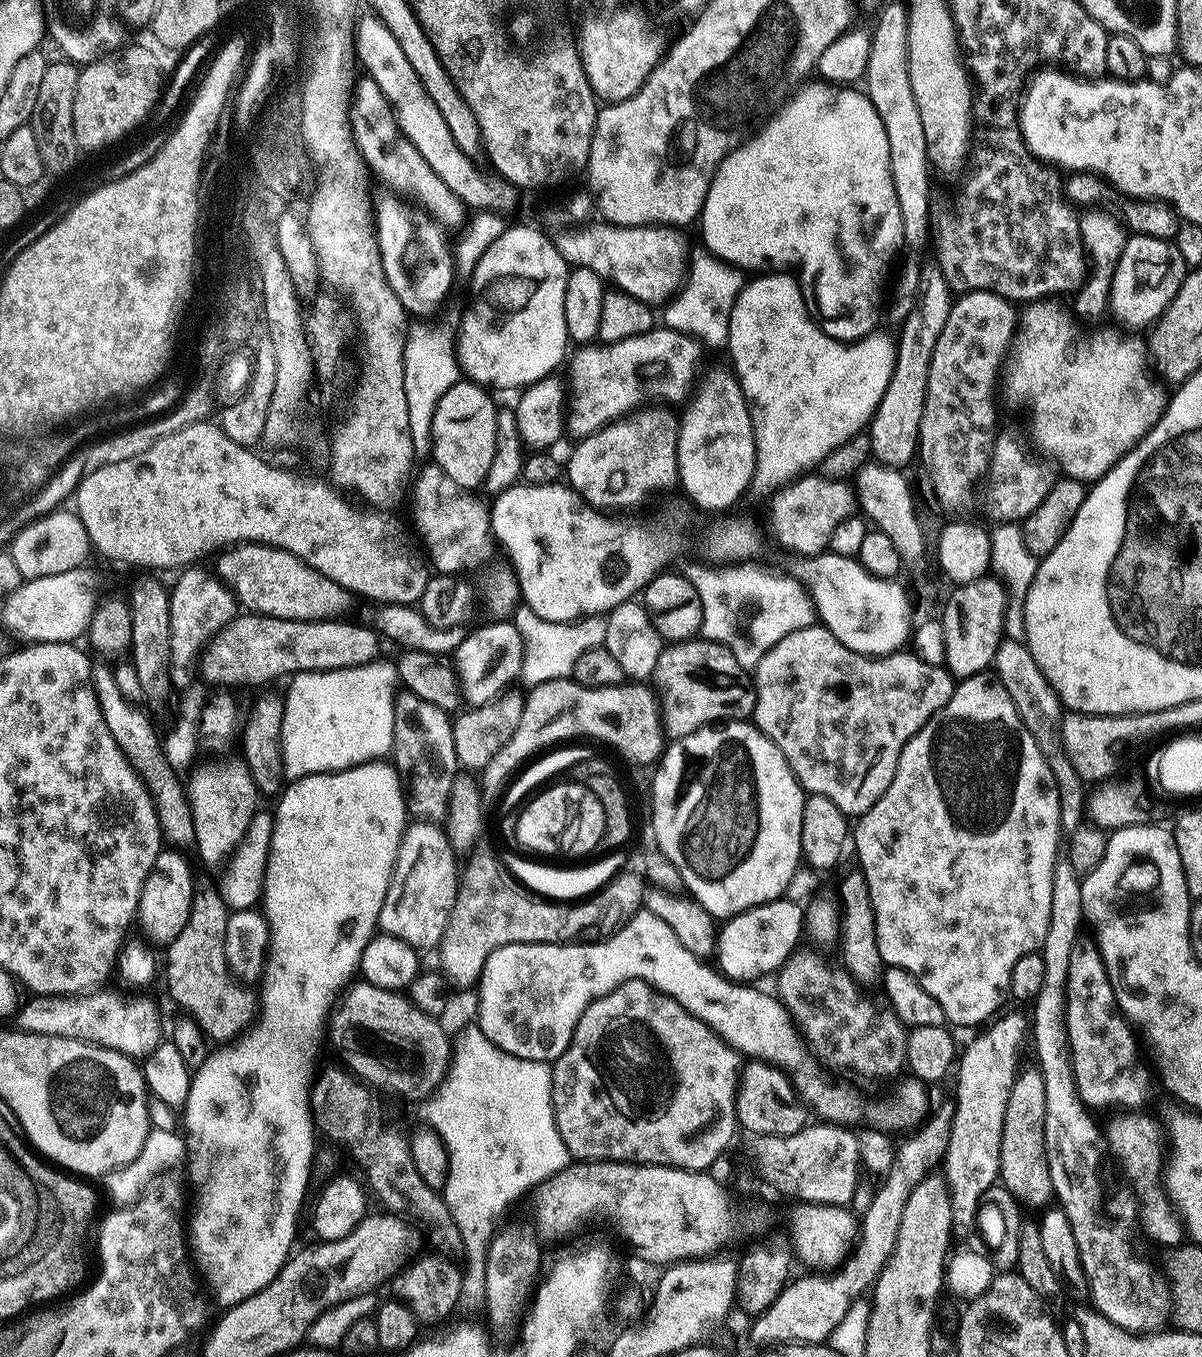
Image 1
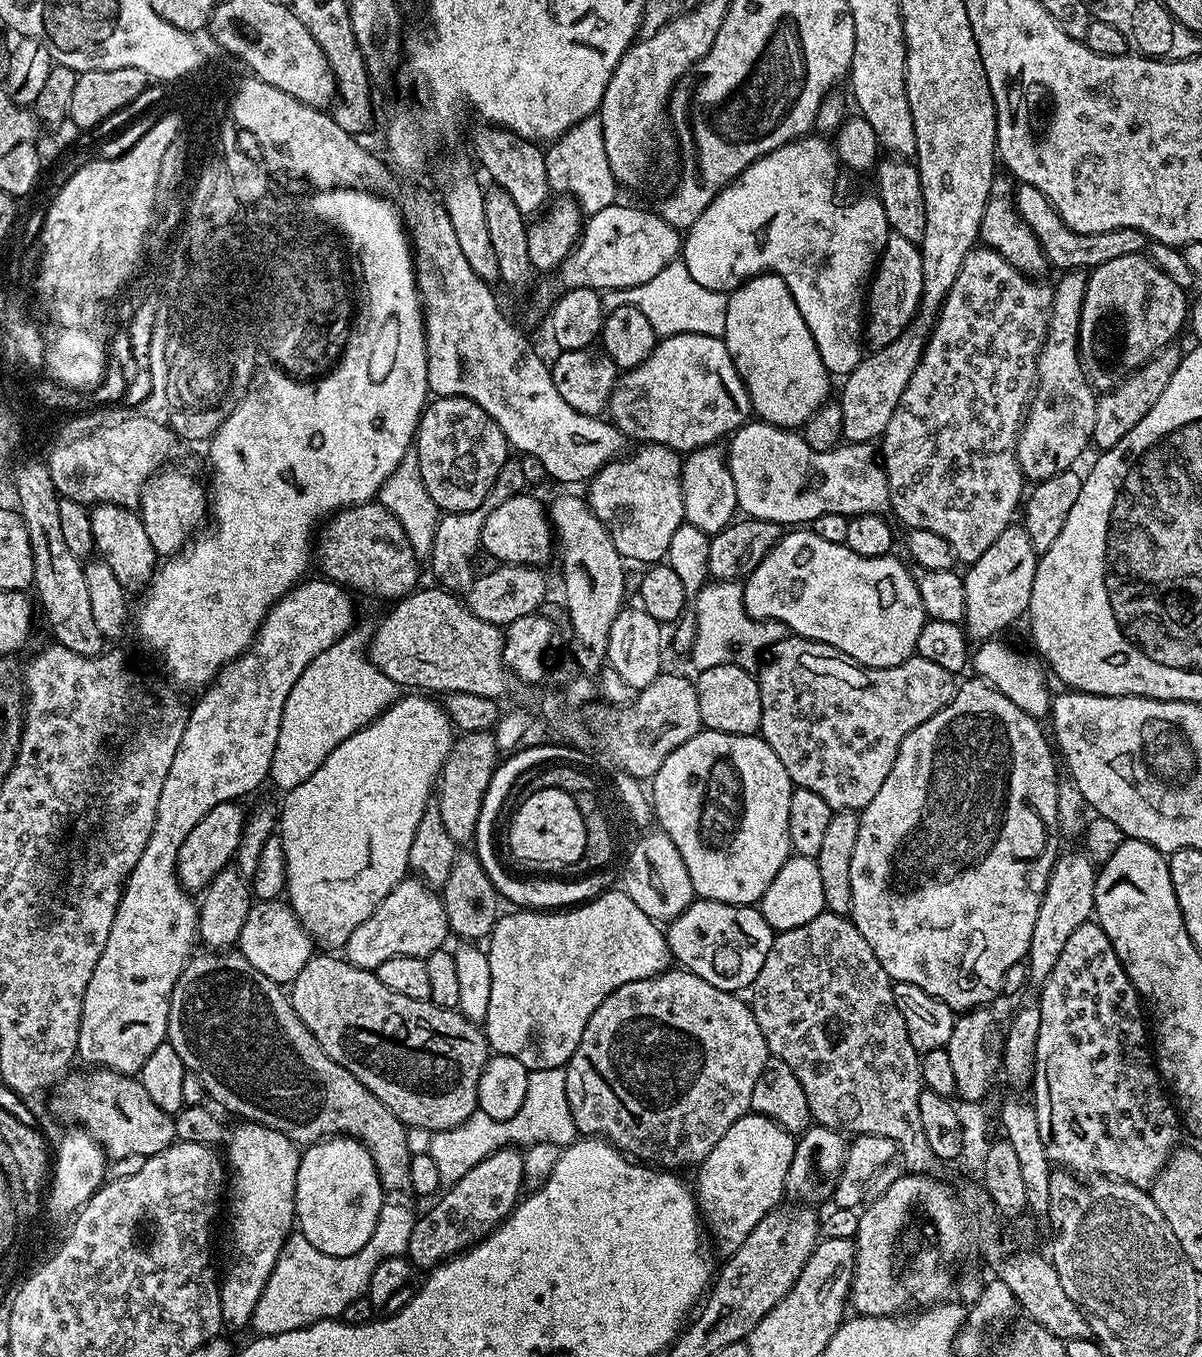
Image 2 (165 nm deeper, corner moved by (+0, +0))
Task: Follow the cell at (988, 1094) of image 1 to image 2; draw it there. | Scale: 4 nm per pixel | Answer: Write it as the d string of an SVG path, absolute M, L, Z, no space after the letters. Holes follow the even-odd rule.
M1061 851L1046 886L1042 906L1038 906L1038 918L1034 922L1034 934L1030 934L1030 950L1026 957L1028 980L1042 986L1050 978L1050 970L1058 963L1058 958L1074 930L1089 923L1094 916L1094 890L1097 869L1083 851Z

